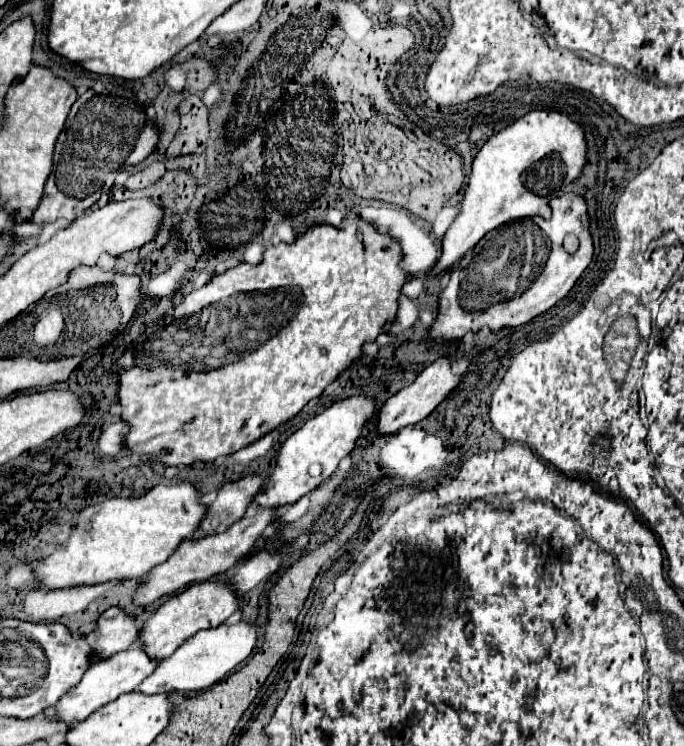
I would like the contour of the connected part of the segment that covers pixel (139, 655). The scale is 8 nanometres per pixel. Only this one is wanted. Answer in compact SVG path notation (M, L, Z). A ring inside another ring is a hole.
M137 643L133 649L121 651L117 655L111 655L107 659L99 659L93 661L89 671L85 673L85 677L81 679L81 683L77 687L73 687L73 691L69 691L69 695L63 695L57 705L53 707L57 717L65 723L79 723L83 719L87 719L93 711L97 711L99 707L115 701L121 693L129 693L135 691L143 679L147 679L155 669L157 669L159 661L151 659L145 649L141 647L141 643Z

